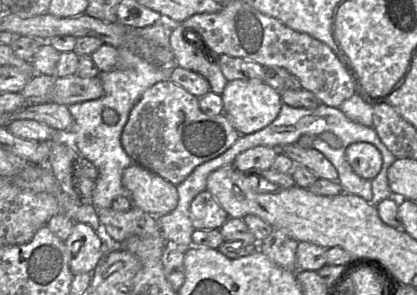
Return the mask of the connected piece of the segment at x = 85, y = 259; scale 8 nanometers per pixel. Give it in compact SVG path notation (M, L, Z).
M77 222L65 245L70 254L70 269L76 275L92 273L106 252L118 248L119 244L112 244L90 225Z

